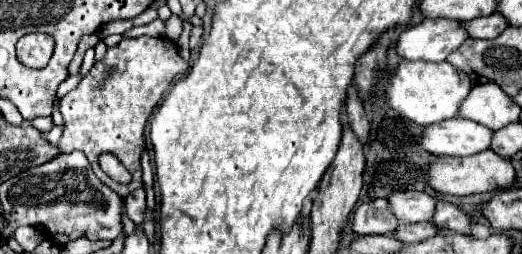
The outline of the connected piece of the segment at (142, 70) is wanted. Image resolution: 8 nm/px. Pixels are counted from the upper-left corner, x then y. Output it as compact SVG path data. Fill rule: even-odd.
M126 37L122 39L118 45L108 47L106 55L92 67L92 71L78 83L76 89L72 89L68 95L64 95L60 99L60 113L64 117L64 133L60 137L58 149L60 153L72 153L72 151L82 151L88 161L94 167L94 175L108 187L112 187L116 193L120 193L122 197L128 197L130 193L134 193L136 189L142 187L142 167L140 167L140 157L146 149L146 139L144 139L144 129L146 129L146 121L150 119L152 111L156 109L156 105L160 103L160 99L164 97L166 89L172 85L172 81L178 81L180 77L184 77L188 73L188 63L180 57L178 53L178 45L166 37ZM114 67L116 73L106 77L106 69ZM110 151L114 153L124 165L126 169L132 173L132 183L130 185L122 185L112 181L110 177L106 177L106 173L100 169L98 165L98 155Z

